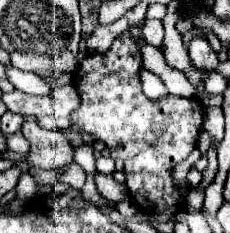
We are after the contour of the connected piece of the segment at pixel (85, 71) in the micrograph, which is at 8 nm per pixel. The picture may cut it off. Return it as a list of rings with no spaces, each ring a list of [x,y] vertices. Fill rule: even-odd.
[[[122,34],[104,54],[84,58],[74,74],[74,86],[82,98],[80,108],[72,114],[78,130],[102,138],[114,160],[124,162],[126,186],[132,202],[142,212],[168,212],[184,200],[176,190],[172,168],[190,156],[202,132],[202,104],[198,98],[182,98],[166,94],[158,100],[146,98],[140,82],[142,54],[132,34]]]

